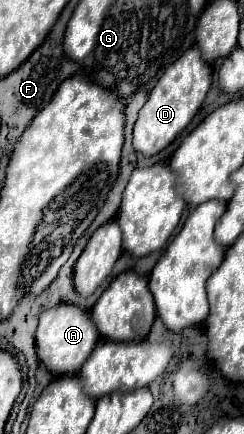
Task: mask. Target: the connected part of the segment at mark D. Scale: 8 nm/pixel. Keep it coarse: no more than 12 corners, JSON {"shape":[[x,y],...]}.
{"shape":[[191,47],[149,93],[133,131],[163,151],[195,117],[211,67]]}

